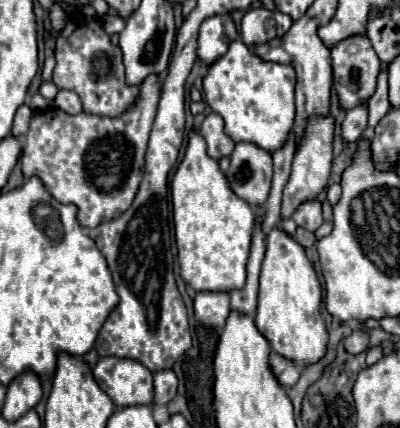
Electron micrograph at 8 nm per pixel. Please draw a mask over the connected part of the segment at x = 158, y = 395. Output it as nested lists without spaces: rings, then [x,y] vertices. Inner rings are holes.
[[[173,370],[155,372],[155,404],[167,404],[177,392],[177,376]]]

